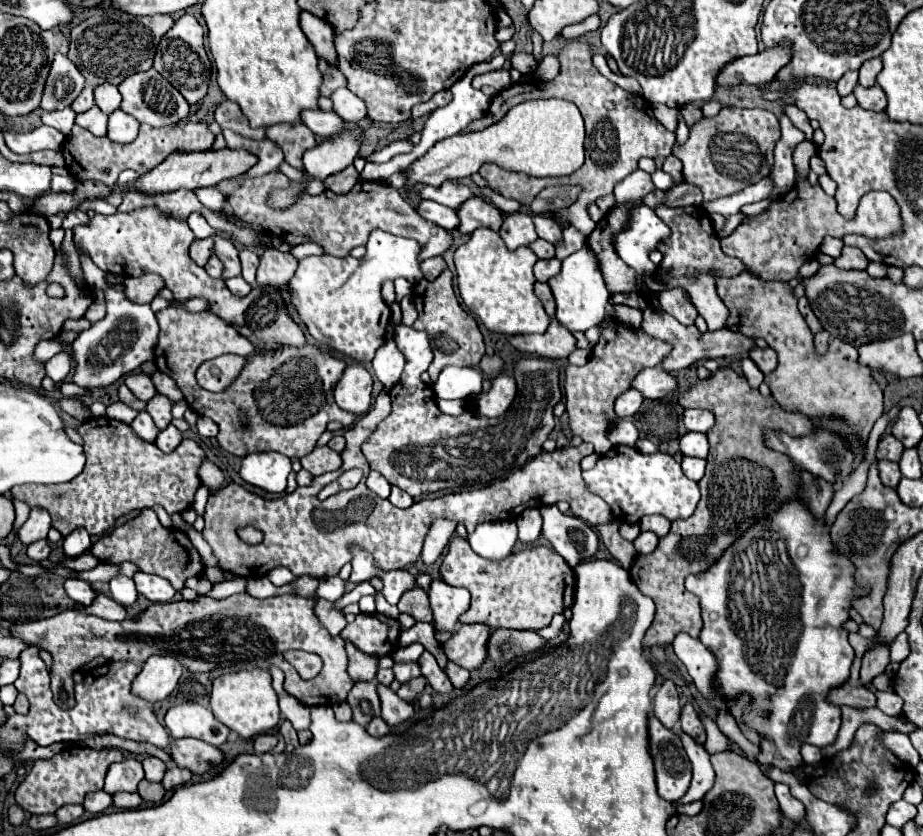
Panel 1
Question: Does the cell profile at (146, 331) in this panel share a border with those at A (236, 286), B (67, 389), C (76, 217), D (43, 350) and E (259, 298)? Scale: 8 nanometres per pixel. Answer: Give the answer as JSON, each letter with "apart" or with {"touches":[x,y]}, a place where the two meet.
{"A":"apart","B":{"touches":[82,386]},"C":"apart","D":{"touches":[73,351]},"E":{"touches":[115,274]}}

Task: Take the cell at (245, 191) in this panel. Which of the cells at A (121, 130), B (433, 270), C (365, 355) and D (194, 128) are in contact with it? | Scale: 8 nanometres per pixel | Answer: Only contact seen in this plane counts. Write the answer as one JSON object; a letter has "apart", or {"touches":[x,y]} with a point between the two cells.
{"A":"apart","B":{"touches":[430,257]},"C":{"touches":[397,235]},"D":"apart"}

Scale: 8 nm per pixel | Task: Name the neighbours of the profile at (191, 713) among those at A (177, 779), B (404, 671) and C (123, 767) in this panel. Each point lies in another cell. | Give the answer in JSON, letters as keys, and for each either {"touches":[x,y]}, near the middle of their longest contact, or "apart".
{"A":"apart","B":"apart","C":"apart"}

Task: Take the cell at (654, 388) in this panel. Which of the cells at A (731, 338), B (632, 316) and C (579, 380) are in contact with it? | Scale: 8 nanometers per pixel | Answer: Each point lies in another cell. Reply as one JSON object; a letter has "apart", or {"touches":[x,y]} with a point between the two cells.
{"A":{"touches":[664,369]},"B":"apart","C":{"touches":[640,371]}}

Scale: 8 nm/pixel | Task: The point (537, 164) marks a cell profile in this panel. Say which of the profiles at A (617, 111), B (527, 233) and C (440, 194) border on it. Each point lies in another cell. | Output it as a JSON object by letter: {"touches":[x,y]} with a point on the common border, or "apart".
{"A":{"touches":[524,172]},"B":"apart","C":{"touches":[442,182]}}

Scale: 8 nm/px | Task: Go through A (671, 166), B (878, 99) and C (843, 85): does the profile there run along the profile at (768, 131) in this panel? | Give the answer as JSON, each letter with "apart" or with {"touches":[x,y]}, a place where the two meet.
{"A":{"touches":[681,165]},"B":"apart","C":"apart"}

